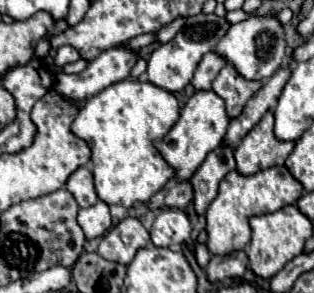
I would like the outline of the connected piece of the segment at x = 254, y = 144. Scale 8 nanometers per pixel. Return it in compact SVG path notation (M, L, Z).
M268 110L236 148L236 170L242 174L254 174L270 166L282 166L292 148L292 140L282 142L274 136L274 114Z

